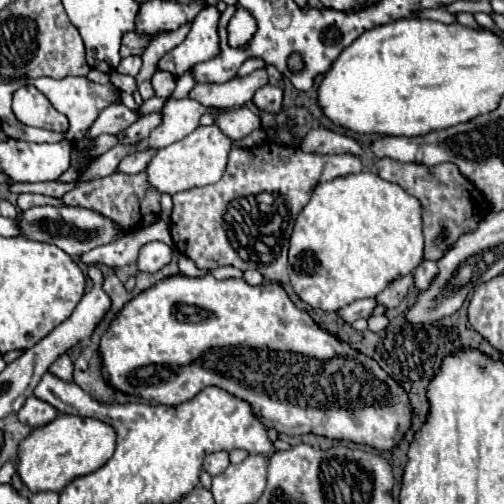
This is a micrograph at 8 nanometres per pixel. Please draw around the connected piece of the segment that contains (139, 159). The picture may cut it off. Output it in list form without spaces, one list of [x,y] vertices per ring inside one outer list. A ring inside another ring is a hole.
[[[134,152],[134,154],[128,154],[126,158],[122,158],[120,166],[118,166],[118,172],[126,172],[126,174],[138,174],[142,172],[148,162],[154,158],[156,152]]]

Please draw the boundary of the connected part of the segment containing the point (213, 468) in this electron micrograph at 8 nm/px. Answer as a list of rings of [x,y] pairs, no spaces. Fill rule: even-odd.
[[[226,450],[222,452],[212,452],[204,458],[204,470],[210,472],[210,476],[218,476],[220,472],[224,472],[230,464],[230,456]]]

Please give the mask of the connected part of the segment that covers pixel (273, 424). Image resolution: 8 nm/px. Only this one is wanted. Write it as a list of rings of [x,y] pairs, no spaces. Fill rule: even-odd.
[[[212,274],[202,278],[170,276],[132,298],[102,336],[102,372],[106,380],[124,394],[158,404],[176,406],[194,398],[206,386],[218,386],[246,400],[254,416],[258,416],[266,428],[274,428],[282,434],[302,436],[312,432],[382,452],[398,448],[406,430],[412,426],[414,414],[406,390],[392,376],[386,376],[376,360],[370,360],[328,330],[306,320],[312,318],[300,310],[276,282],[250,286],[246,280],[216,280]],[[338,356],[344,356],[344,372]]]

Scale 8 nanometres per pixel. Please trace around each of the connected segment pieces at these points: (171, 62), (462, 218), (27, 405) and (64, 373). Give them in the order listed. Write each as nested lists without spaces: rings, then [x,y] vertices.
[[[216,6],[202,8],[202,12],[198,12],[198,16],[194,18],[186,40],[168,54],[164,54],[158,62],[158,68],[174,76],[182,76],[194,64],[218,56],[218,18],[220,12],[216,10]]]
[[[390,158],[376,160],[380,178],[400,184],[410,196],[418,198],[422,204],[422,220],[424,220],[424,260],[438,262],[460,236],[466,232],[474,232],[478,224],[490,214],[490,204],[482,196],[482,192],[458,170],[452,162],[442,162],[436,166],[424,164],[404,164]]]
[[[30,396],[18,412],[18,420],[32,428],[44,426],[44,424],[52,422],[54,418],[56,418],[56,408],[44,400],[38,400],[36,396]]]
[[[62,354],[62,356],[50,366],[50,372],[52,372],[56,378],[66,380],[66,382],[72,382],[72,370],[74,370],[74,366],[72,366],[68,354]]]

